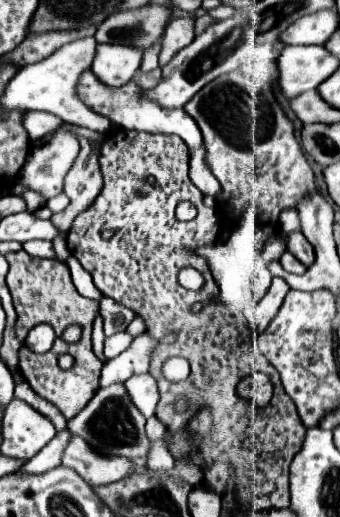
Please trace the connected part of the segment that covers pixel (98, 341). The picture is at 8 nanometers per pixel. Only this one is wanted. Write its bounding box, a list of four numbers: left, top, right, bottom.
[92,314,107,363]

